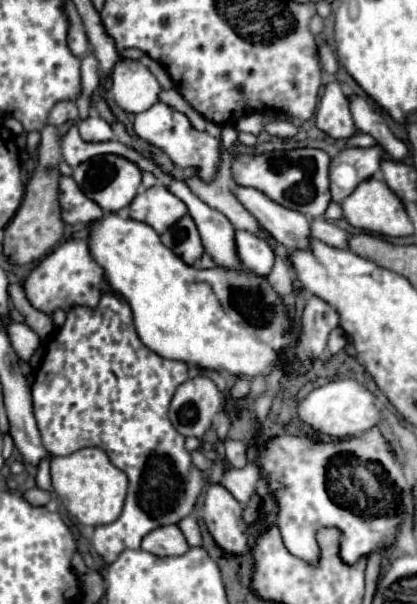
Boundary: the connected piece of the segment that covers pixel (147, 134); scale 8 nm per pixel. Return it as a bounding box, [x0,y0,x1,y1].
[133,102,219,182]

